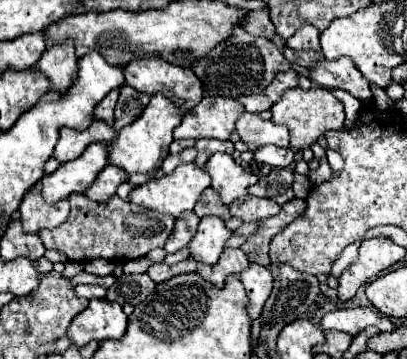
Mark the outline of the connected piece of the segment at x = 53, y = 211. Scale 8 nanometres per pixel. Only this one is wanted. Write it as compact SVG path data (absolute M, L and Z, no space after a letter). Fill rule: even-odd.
M30 189L22 197L22 203L20 203L20 219L22 219L26 233L54 229L66 221L68 213L70 213L68 199L62 199L56 205L50 205L44 201L42 191L38 191L38 189Z

